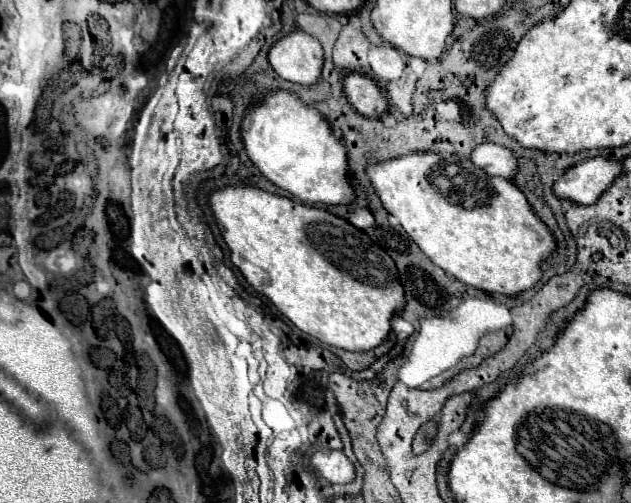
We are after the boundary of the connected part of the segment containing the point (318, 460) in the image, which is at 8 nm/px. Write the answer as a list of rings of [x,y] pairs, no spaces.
[[[323,449],[317,451],[311,457],[311,465],[317,473],[321,473],[329,483],[337,483],[337,485],[347,485],[355,479],[355,467],[353,463],[345,457],[343,451],[331,451],[331,449]]]

